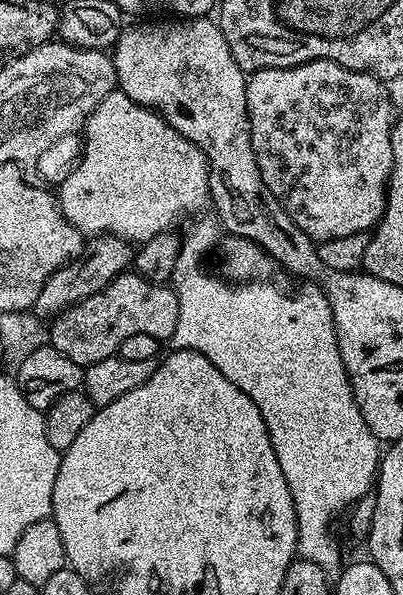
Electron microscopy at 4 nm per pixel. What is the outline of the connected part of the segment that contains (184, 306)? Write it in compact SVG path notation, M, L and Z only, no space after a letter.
M214 221L211 222L201 223L188 238L182 239L179 247L179 259L173 275L179 315L170 345L177 350L201 352L201 356L205 356L205 360L212 362L217 372L221 372L221 376L229 376L229 380L233 380L233 384L237 384L237 388L241 388L241 392L257 404L269 428L277 464L281 464L281 472L285 472L285 484L289 484L289 492L293 496L298 557L308 558L313 564L324 568L338 567L339 542L331 535L331 521L343 509L344 513L360 498L368 497L377 478L381 443L373 436L369 424L365 424L365 416L361 416L353 396L351 381L341 360L329 300L315 284L300 285L303 287L296 294L286 294L267 282L252 280L232 284L218 273L210 274L203 261L207 253L217 246L217 226Z

